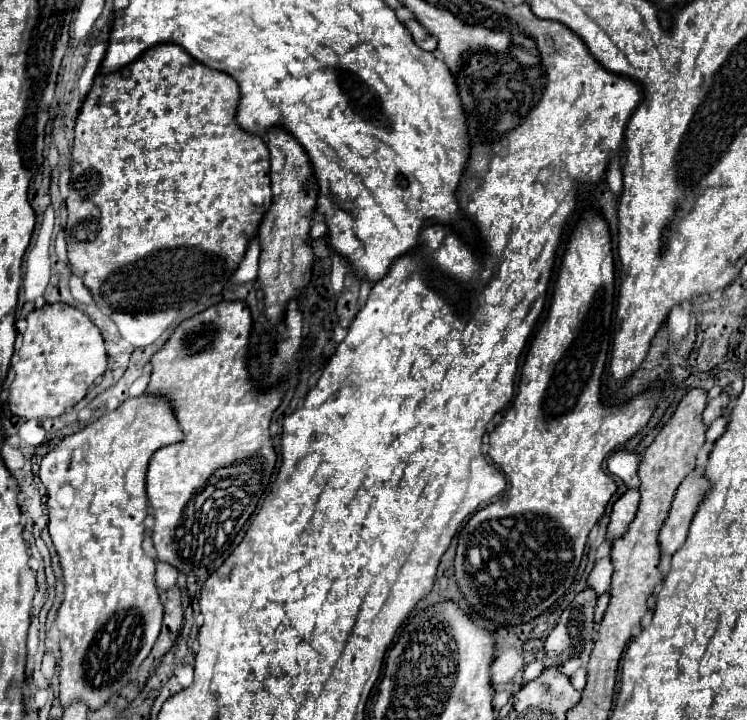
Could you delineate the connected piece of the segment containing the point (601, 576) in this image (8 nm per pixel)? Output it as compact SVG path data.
M603 557L595 563L593 567L593 573L589 575L589 581L591 587L595 589L597 595L605 593L609 589L609 581L611 581L611 575L613 575L613 561L609 557Z

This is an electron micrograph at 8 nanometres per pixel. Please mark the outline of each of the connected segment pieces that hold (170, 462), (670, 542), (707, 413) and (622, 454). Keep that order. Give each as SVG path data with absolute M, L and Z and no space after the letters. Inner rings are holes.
M223 301L203 313L197 313L179 323L167 343L151 357L151 379L147 393L171 405L185 439L163 447L149 461L147 497L155 509L155 527L151 533L157 549L157 559L189 575L197 567L207 567L223 551L229 549L235 533L255 511L261 493L265 491L277 463L271 445L269 421L271 413L281 403L281 393L271 391L259 395L247 373L247 345L251 331L251 315L243 301Z
M693 473L691 477L683 479L675 499L669 509L669 517L659 533L659 549L663 557L671 557L687 539L687 529L693 519L693 513L707 491L707 481L703 473Z
M725 391L721 395L717 395L715 399L709 399L709 403L703 411L703 423L711 425L715 419L719 419L723 415L723 411L727 409L727 405L729 405L729 395Z
M617 451L609 457L609 471L617 477L621 477L621 481L627 485L627 489L637 489L639 487L639 477L637 477L637 465L639 459L635 453L627 453L627 451Z

